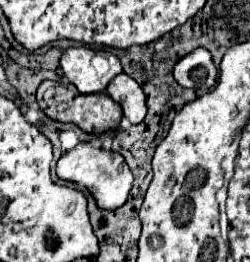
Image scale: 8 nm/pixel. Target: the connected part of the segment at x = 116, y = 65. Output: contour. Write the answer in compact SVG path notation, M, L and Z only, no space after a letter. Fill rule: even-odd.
M70 47L70 49L66 49L60 65L62 65L64 75L70 79L70 83L76 85L76 89L82 95L106 91L110 79L114 79L116 75L122 73L122 65L120 65L120 59L116 55L112 55L108 51L96 53L90 47ZM96 55L106 57L108 63L110 63L110 71L104 77L100 77L96 73L94 65L92 65L92 57L96 57Z

